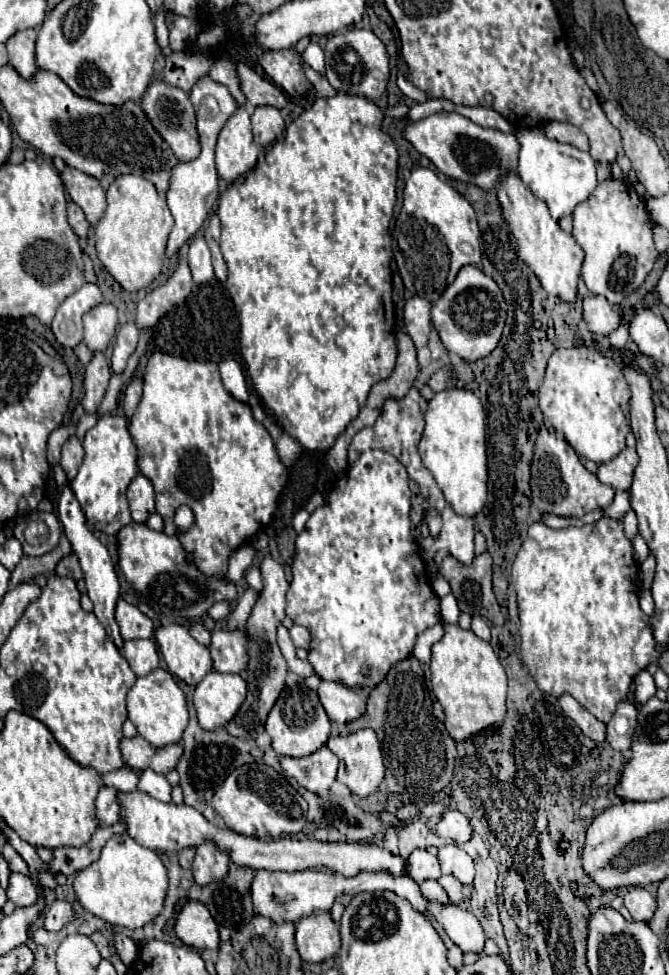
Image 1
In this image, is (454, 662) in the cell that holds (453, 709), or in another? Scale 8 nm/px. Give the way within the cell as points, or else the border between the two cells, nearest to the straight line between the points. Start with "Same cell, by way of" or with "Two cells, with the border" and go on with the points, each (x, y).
Same cell, by way of (460, 699), (451, 684)

